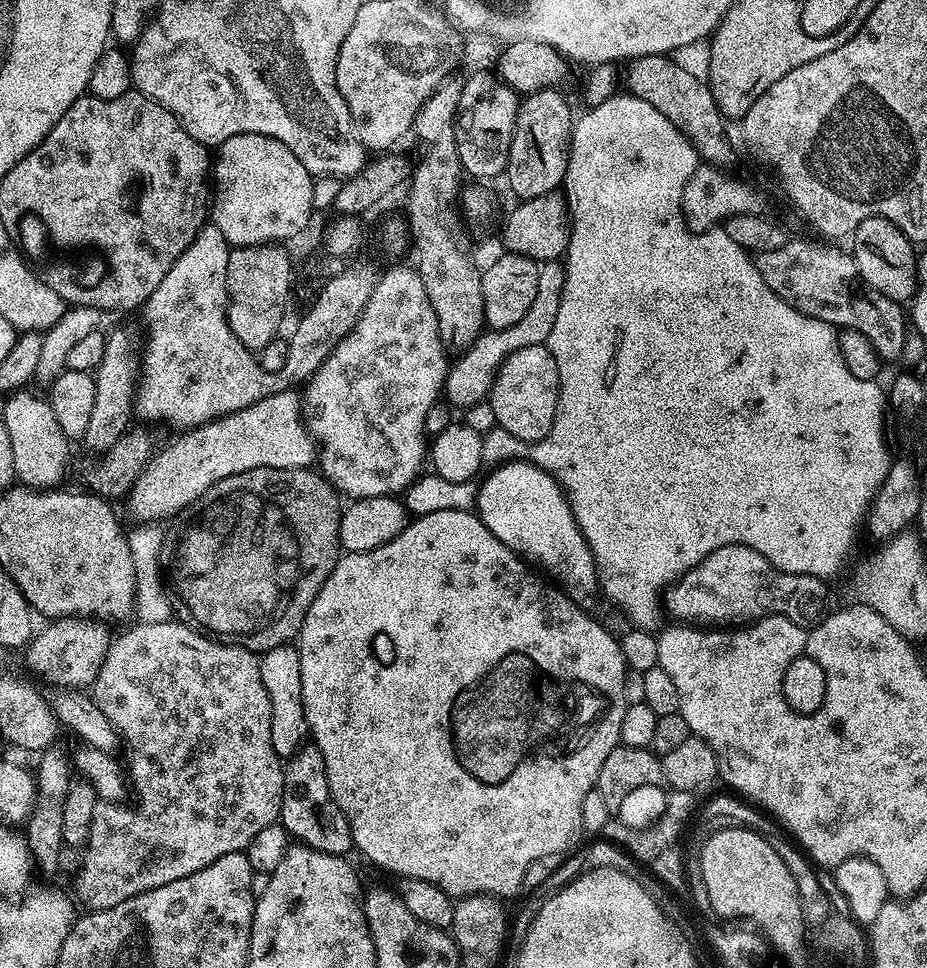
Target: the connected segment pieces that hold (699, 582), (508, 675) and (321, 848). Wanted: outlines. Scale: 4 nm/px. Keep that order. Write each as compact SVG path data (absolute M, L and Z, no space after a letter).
M722 546L722 550L714 550L698 566L694 566L685 576L681 576L671 585L666 596L666 608L676 615L680 622L695 622L700 626L747 626L753 620L761 620L764 616L787 613L788 603L796 600L794 619L799 628L809 630L817 627L829 616L828 588L819 576L790 576L786 572L777 572L776 568L758 554L758 550L750 550L750 546Z
M516 662L494 665L471 688L458 694L452 707L452 745L456 748L456 756L464 756L461 764L468 764L468 768L472 768L476 776L484 776L484 780L500 780L504 772L512 772L512 764L520 760L520 751L525 748L530 735L528 727L532 724L532 687L536 665L531 662L512 663Z
M304 742L292 756L287 757L284 764L284 797L280 807L279 823L283 824L289 837L295 838L301 844L318 850L322 854L347 857L348 851L353 851L352 831L350 822L342 814L342 810L332 800L326 778L326 762L322 762L322 750L318 750L315 742Z

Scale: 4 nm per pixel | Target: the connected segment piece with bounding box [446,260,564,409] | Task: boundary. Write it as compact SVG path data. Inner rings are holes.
M545 260L540 264L538 274L538 294L534 294L534 302L530 302L530 310L514 326L485 330L480 337L459 357L460 360L448 369L446 396L457 409L468 408L485 399L492 390L492 379L500 367L501 361L514 350L525 348L531 344L547 345L550 330L554 330L554 322L558 319L558 306L562 306L562 290L564 289L564 264L560 260Z

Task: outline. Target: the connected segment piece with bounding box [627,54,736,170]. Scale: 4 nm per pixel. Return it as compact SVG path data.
M661 54L631 61L627 91L642 98L642 102L650 102L658 114L666 114L666 118L670 118L676 129L692 143L703 163L721 170L732 170L736 164L736 148L724 129L726 118L718 110L714 94L701 77L699 80L690 69L675 64L672 59L671 55Z

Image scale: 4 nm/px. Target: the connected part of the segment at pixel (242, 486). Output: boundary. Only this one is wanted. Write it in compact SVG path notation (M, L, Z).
M255 468L242 474L234 474L230 478L222 478L200 499L194 501L191 508L185 508L180 513L176 524L164 536L162 546L162 572L166 577L166 587L174 597L174 608L179 619L189 626L199 626L225 641L248 648L257 654L268 652L274 646L295 641L300 634L300 627L306 618L306 610L310 602L318 594L318 590L326 582L326 578L334 570L336 561L342 555L340 546L340 513L342 511L341 497L335 488L320 475L319 471L307 468Z

